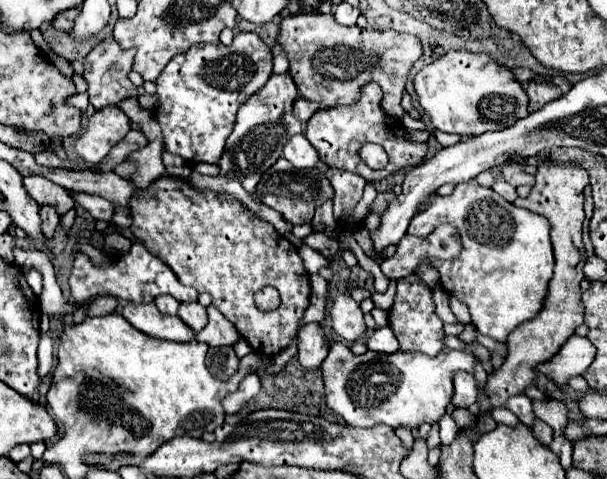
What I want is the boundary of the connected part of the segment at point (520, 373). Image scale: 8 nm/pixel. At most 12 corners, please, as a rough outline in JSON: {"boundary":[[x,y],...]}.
{"boundary":[[538,163],[516,205],[550,221],[554,277],[544,309],[508,337],[486,381],[492,407],[584,321],[582,189],[576,163]]}

